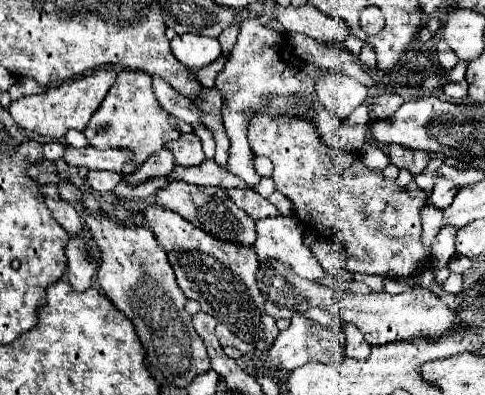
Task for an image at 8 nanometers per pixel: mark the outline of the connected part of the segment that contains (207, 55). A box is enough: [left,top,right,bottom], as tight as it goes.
[171,34,221,70]

